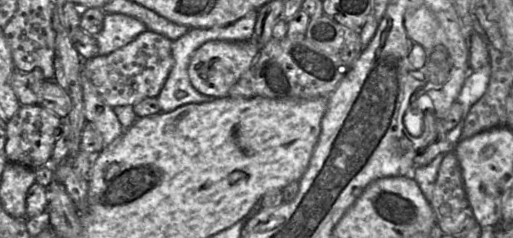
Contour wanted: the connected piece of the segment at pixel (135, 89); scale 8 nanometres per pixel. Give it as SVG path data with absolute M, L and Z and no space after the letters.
M147 30L108 55L97 55L85 60L82 75L92 83L99 97L110 107L133 106L144 98L159 95L174 63L172 42L161 34Z

